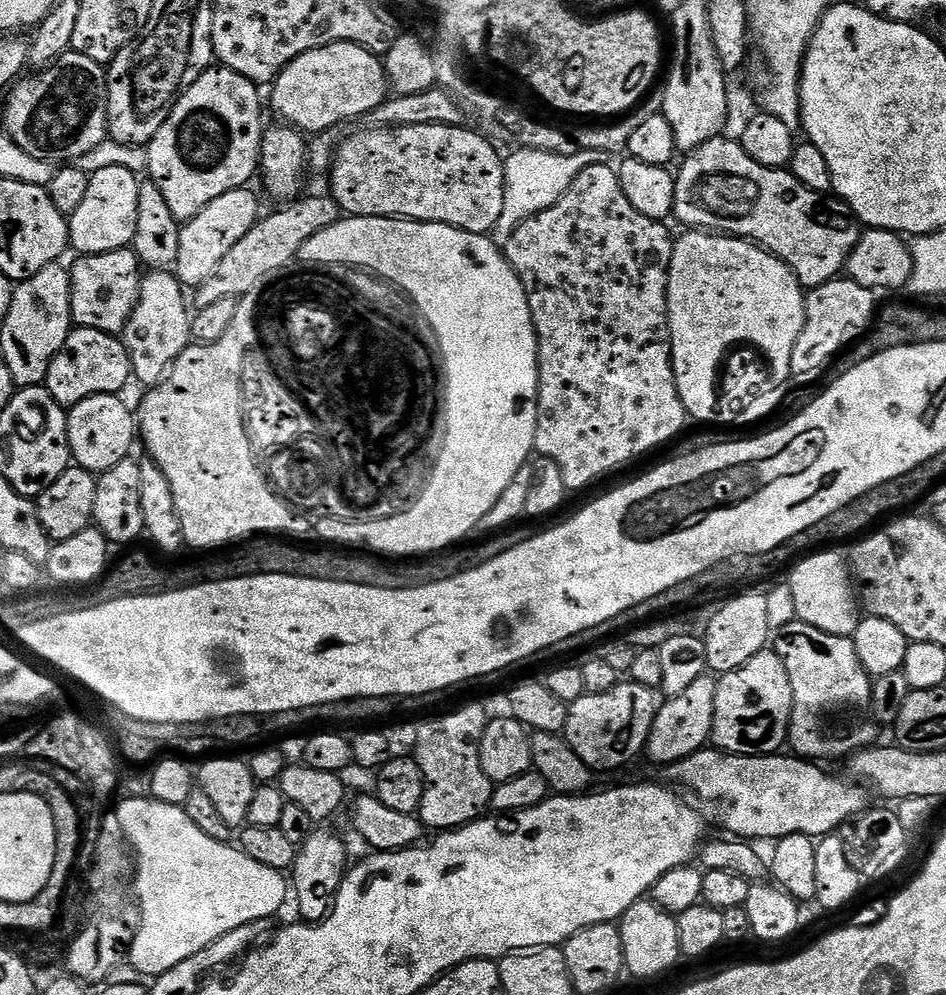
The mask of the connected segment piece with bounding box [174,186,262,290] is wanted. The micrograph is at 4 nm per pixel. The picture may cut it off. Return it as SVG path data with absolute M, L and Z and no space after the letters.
M245 186L226 190L219 198L214 198L206 210L202 210L194 218L190 218L180 229L178 238L178 258L174 265L174 275L185 289L195 290L218 267L218 262L226 258L226 254L237 242L242 242L246 234L261 219L260 200L252 193L251 187Z

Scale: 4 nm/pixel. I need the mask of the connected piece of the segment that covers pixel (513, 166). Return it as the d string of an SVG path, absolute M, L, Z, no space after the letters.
M517 147L516 153L512 157L504 160L504 197L502 198L502 215L498 217L498 222L492 227L490 239L498 245L506 245L510 242L510 238L514 234L514 230L518 230L518 226L522 226L522 222L526 222L530 218L534 218L538 214L542 214L542 210L546 210L550 206L554 206L566 194L566 190L570 190L572 183L578 178L578 174L582 174L582 170L586 170L592 164L609 163L610 156L606 152L590 152L587 150L577 150L569 156L560 154L546 154L544 150L530 150L529 148Z

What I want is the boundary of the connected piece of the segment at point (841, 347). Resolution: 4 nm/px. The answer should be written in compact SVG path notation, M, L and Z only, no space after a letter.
M837 278L822 286L811 289L804 297L804 325L802 334L798 334L798 342L794 342L794 354L790 358L790 370L793 377L808 380L815 372L829 367L847 349L855 345L871 329L872 321L878 311L877 293L866 286L858 286L858 282L847 278Z

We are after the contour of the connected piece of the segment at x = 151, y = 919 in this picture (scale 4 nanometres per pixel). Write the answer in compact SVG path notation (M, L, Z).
M148 798L124 800L121 805L116 820L127 847L134 853L136 888L140 891L140 929L130 945L130 962L140 971L141 977L161 976L170 966L178 966L178 962L198 954L198 950L210 946L214 938L222 938L222 934L230 934L230 930L238 930L238 926L259 920L271 921L272 915L287 900L289 903L290 884L285 873L254 862L254 858L231 843L202 834L181 805L159 804Z

